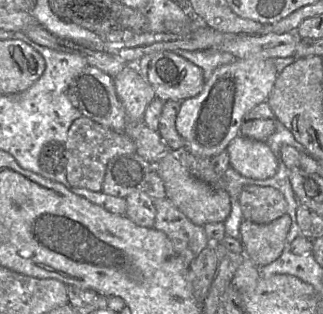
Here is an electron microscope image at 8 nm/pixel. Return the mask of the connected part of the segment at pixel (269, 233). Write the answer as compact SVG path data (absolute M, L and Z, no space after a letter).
M287 213L268 224L243 219L239 230L241 243L257 268L272 263L282 254L290 226L291 218Z

